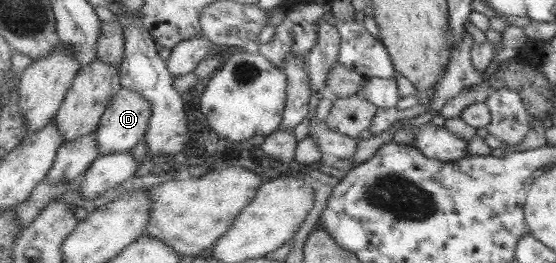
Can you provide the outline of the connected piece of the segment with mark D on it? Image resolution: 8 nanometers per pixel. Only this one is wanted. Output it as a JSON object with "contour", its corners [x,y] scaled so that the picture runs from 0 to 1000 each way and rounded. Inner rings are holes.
{"contour":[[[228,331],[218,338],[173,502],[183,586],[237,574],[263,525],[275,430],[264,369]]]}

